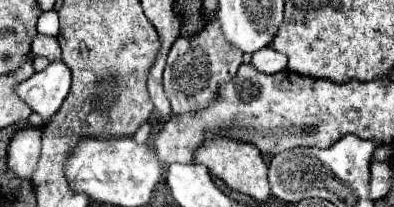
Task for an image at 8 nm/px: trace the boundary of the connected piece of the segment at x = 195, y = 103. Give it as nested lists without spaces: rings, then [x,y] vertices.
[[[213,17],[213,21],[197,35],[177,39],[169,51],[167,67],[163,73],[165,93],[171,101],[173,113],[175,115],[195,113],[211,105],[217,99],[219,85],[231,81],[241,63],[243,63],[243,53],[233,45],[227,45],[217,17]]]

